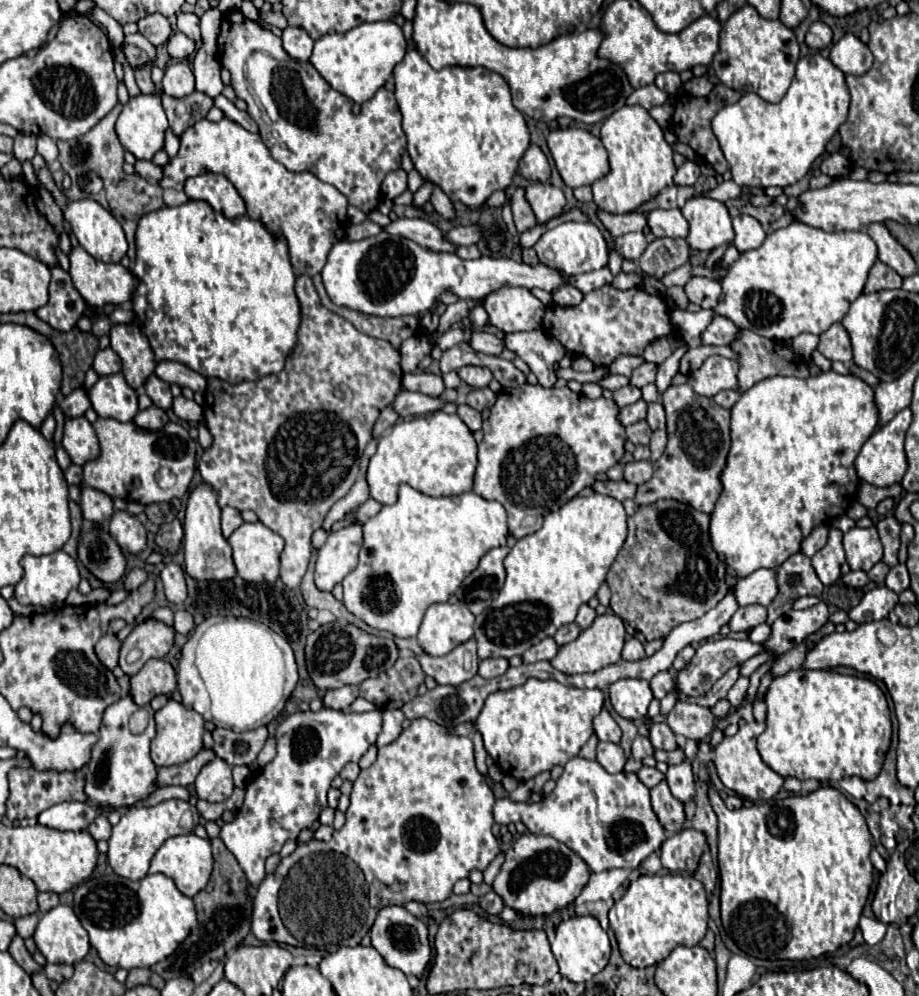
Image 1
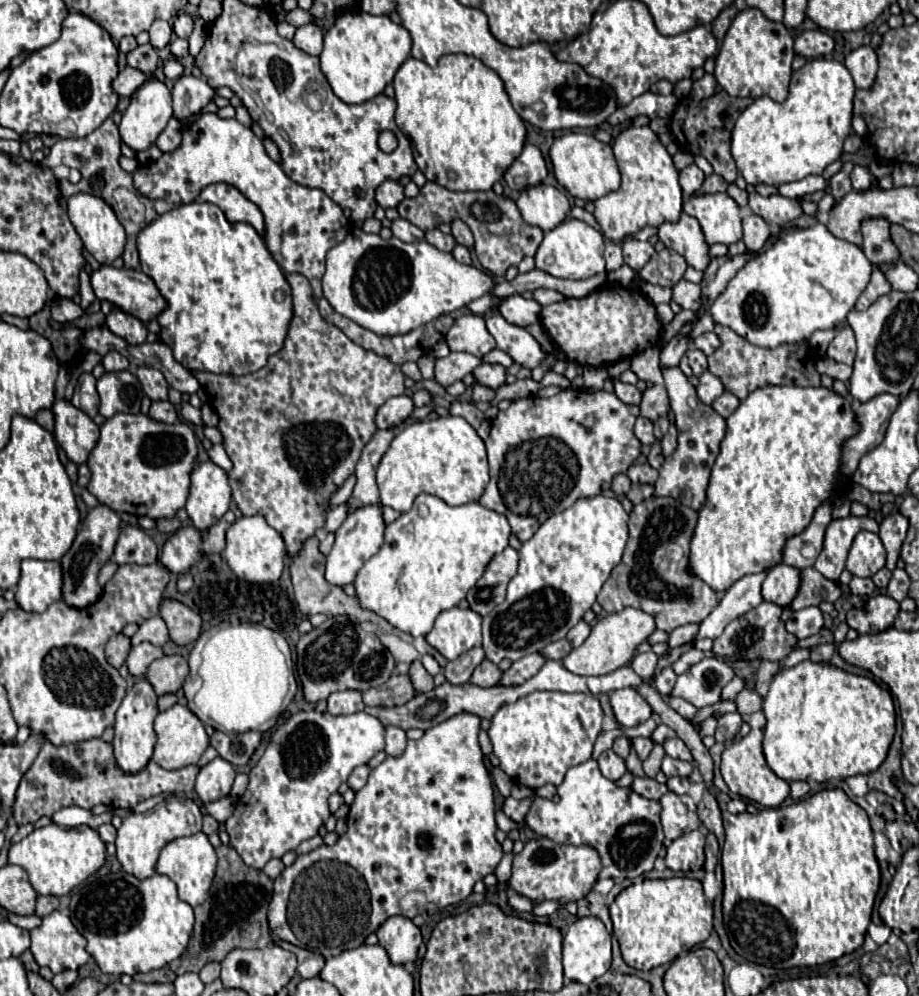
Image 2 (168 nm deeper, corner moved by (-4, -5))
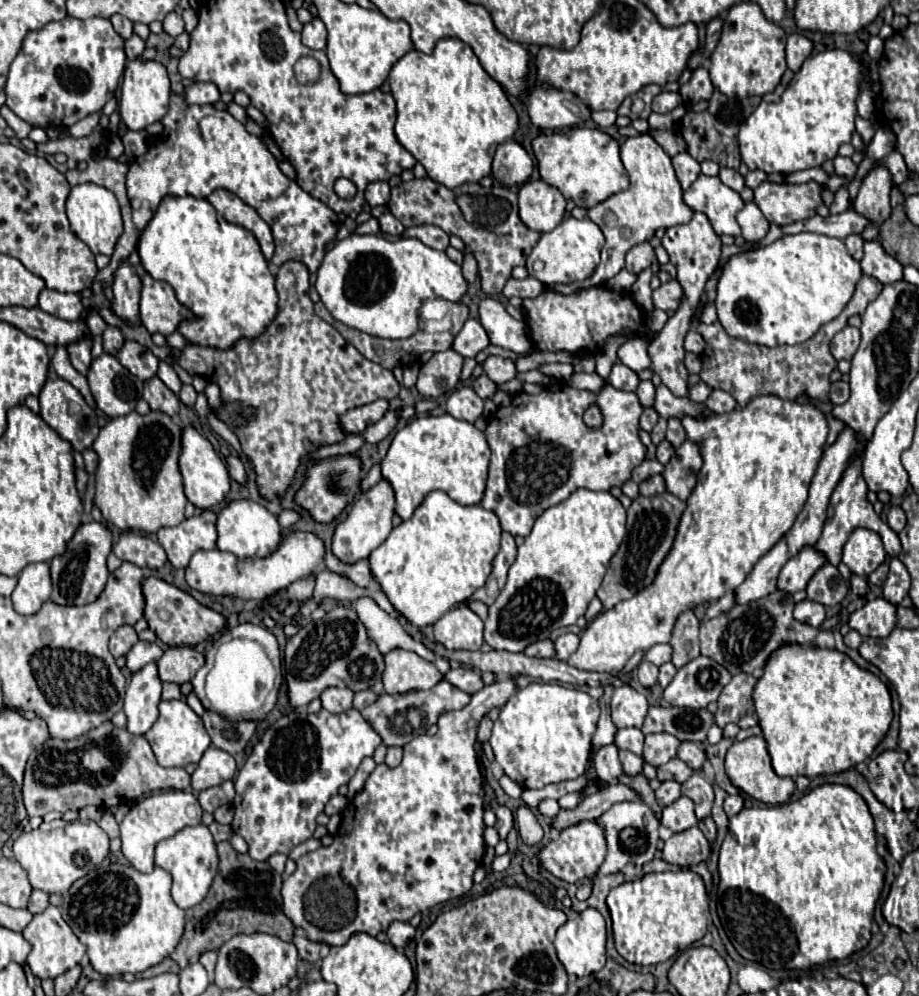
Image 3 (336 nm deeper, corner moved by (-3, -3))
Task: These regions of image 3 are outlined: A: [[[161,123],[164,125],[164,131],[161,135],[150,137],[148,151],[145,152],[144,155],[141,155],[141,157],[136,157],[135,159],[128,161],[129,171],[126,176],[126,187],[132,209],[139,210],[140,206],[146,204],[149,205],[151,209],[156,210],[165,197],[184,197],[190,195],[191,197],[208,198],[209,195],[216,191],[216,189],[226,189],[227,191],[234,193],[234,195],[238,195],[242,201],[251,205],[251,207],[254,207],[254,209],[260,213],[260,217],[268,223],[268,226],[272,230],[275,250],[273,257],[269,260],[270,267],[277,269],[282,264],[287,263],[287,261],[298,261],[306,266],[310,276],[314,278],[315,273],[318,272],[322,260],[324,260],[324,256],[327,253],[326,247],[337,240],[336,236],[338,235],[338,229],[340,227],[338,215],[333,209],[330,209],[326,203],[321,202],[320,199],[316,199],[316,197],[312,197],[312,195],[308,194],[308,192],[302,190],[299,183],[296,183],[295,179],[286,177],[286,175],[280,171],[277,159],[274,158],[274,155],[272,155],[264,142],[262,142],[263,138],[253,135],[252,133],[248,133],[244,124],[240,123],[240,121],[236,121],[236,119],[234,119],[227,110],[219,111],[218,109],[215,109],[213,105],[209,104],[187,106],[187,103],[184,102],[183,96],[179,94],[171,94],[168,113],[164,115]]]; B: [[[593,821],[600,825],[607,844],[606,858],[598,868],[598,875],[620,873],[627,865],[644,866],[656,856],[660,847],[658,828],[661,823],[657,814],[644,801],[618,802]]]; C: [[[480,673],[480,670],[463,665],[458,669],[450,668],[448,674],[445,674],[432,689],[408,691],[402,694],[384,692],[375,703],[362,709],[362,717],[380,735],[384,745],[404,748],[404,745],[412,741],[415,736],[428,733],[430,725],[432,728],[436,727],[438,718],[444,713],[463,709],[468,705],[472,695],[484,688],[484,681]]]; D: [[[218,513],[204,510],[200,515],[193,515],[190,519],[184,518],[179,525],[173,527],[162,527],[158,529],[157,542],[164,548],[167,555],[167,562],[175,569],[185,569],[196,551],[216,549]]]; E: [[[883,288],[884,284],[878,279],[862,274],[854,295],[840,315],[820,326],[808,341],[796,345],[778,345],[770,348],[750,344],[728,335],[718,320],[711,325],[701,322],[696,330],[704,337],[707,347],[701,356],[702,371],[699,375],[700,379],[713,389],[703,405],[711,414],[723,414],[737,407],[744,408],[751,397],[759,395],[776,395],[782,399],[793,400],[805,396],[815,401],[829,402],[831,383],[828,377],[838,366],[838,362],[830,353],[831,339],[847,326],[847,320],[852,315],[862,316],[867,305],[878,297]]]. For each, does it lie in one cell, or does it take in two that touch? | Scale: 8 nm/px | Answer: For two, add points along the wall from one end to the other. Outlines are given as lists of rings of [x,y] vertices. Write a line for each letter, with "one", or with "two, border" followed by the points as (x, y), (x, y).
A: one
B: one
C: two, border (442, 678), (445, 678), (471, 695)
D: one
E: two, border (713, 390), (715, 388), (725, 390), (738, 406)

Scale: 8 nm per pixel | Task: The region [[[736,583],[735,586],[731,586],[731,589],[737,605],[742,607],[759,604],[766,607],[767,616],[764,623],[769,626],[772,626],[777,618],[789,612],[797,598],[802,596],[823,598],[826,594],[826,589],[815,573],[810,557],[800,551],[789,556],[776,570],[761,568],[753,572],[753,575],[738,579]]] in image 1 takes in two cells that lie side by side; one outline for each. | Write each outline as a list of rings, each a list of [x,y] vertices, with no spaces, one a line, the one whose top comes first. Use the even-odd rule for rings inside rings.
[[[803,552],[789,556],[776,569],[776,584],[778,592],[766,607],[767,616],[764,621],[769,626],[780,616],[792,609],[797,598],[816,596],[823,598],[826,589],[815,573],[811,559]]]
[[[761,568],[753,575],[738,579],[736,583],[731,589],[740,607],[751,604],[767,607],[778,592],[776,570]]]

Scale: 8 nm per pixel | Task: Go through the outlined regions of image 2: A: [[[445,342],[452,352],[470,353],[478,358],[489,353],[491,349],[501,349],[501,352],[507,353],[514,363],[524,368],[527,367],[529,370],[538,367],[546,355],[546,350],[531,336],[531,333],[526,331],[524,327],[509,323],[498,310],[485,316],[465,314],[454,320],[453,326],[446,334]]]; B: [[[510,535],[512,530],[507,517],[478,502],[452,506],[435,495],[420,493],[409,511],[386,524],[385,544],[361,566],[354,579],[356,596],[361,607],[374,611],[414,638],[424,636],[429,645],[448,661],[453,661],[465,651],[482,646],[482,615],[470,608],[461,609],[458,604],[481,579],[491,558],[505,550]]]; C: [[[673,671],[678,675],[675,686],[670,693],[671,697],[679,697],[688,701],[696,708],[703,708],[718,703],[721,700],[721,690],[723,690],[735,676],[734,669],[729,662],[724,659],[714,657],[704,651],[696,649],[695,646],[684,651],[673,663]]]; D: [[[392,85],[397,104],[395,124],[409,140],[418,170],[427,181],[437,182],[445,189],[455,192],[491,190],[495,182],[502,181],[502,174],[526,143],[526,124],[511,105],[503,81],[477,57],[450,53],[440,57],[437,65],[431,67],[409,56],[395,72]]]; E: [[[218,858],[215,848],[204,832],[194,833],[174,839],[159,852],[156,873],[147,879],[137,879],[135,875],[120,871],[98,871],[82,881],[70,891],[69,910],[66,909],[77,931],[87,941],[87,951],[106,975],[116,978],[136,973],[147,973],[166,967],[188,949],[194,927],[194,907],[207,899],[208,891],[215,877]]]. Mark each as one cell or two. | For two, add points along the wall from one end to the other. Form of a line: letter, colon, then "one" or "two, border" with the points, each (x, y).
A: two, border (485, 316), (485, 327), (494, 340), (496, 347)
B: two, border (458, 606), (443, 610), (434, 620), (426, 636)
C: two, border (707, 655), (692, 665), (678, 676)
D: one
E: two, border (156, 872), (164, 874), (175, 885), (178, 898), (193, 908)

